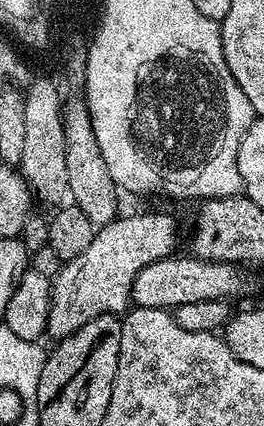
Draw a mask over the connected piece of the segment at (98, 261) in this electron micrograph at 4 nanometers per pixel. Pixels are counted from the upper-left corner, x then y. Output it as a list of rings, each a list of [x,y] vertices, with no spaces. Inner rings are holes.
[[[127,215],[98,228],[85,253],[66,260],[51,285],[47,335],[63,340],[99,315],[118,315],[132,306],[131,286],[147,265],[174,256],[175,219],[171,215]]]

